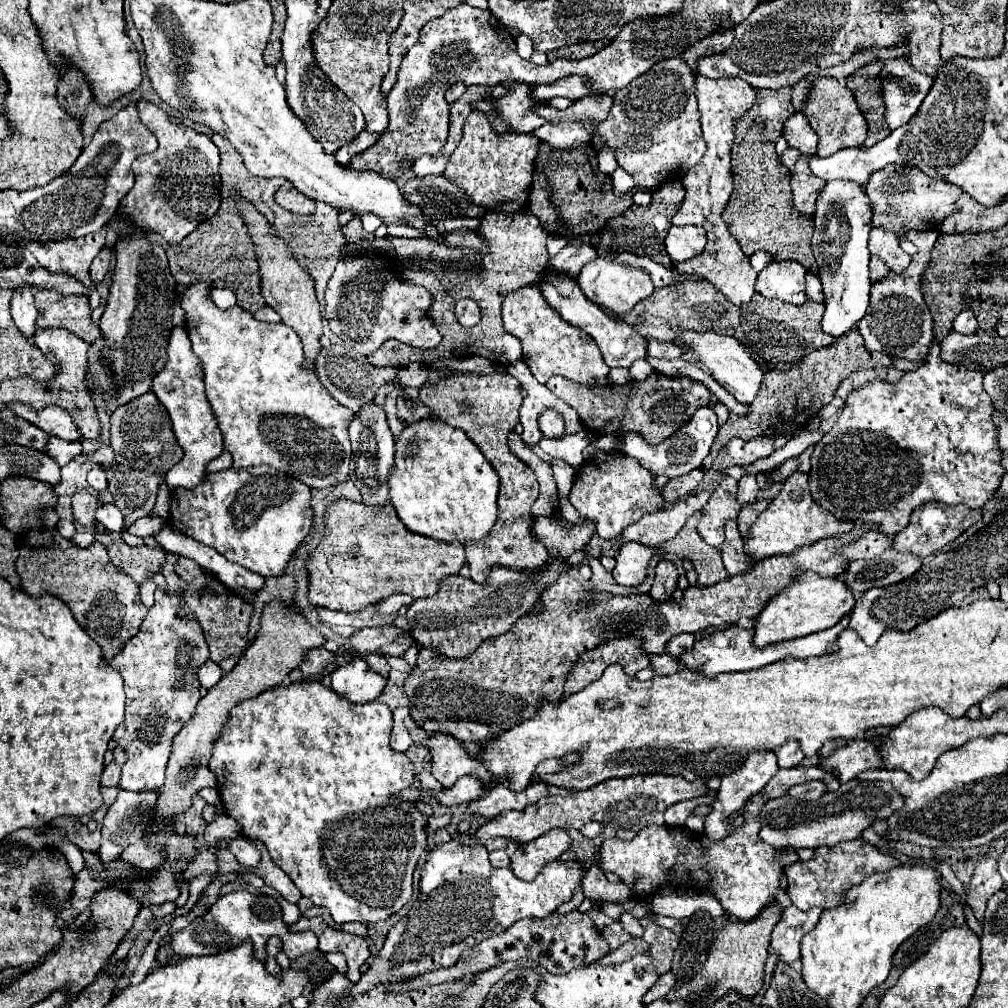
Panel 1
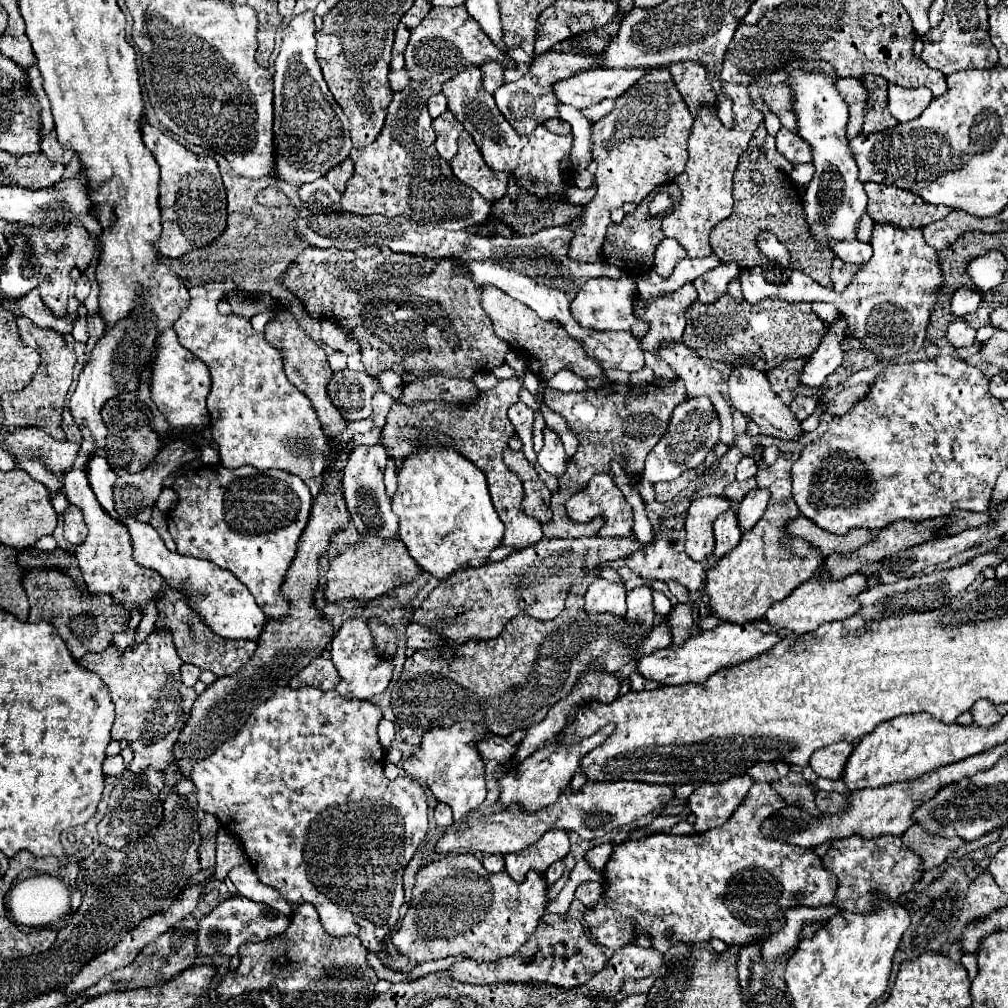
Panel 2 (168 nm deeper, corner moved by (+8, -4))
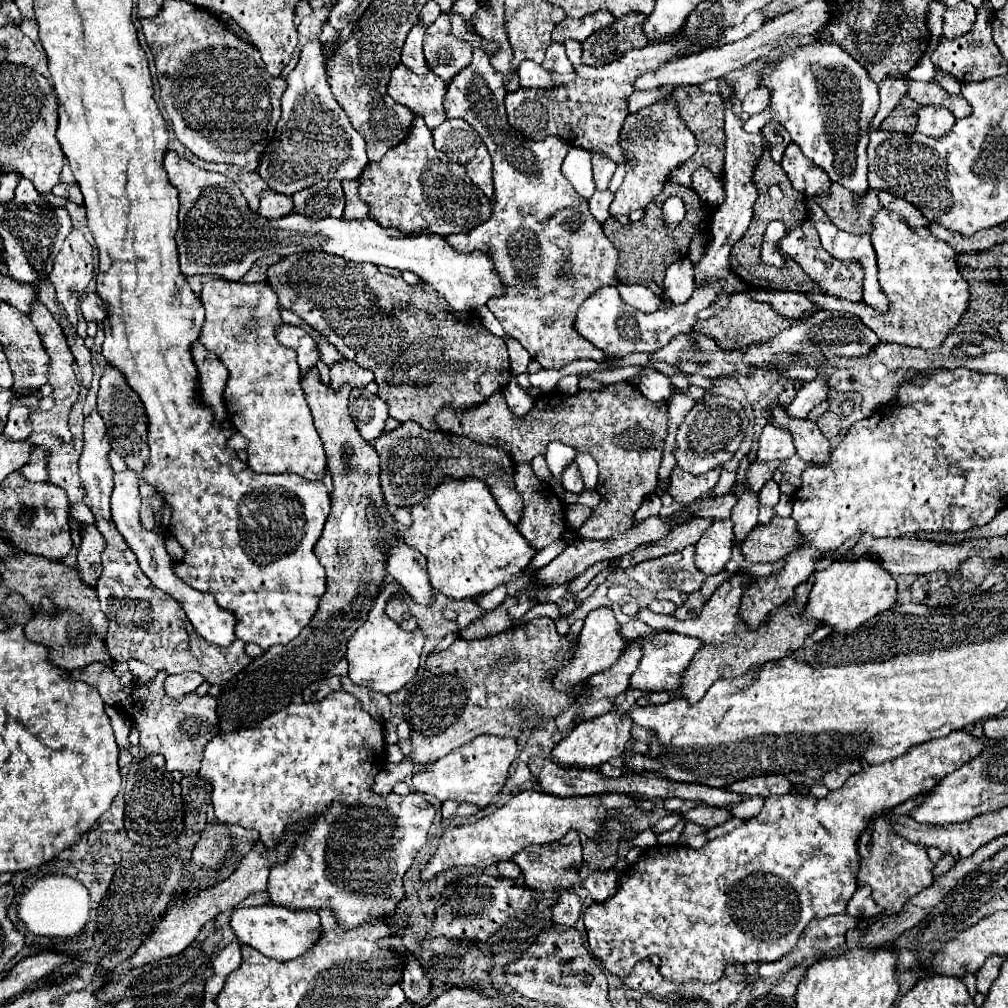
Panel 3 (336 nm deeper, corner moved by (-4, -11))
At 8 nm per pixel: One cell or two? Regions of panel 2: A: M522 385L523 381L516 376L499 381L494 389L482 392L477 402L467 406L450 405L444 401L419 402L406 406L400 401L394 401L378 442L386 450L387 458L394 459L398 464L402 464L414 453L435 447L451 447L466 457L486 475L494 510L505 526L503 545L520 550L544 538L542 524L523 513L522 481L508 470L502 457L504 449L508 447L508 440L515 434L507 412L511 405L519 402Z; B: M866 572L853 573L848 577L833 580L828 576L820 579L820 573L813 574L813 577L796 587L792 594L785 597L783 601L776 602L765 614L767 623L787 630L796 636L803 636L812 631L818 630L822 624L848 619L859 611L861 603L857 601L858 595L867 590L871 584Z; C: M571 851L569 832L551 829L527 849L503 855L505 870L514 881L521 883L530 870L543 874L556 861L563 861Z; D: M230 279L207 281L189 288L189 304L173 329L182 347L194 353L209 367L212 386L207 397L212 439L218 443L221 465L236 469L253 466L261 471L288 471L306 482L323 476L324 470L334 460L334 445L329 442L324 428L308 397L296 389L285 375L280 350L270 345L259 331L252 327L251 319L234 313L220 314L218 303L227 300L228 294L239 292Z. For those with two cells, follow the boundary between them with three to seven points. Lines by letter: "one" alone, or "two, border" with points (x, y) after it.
A: one
B: one
C: one
D: one

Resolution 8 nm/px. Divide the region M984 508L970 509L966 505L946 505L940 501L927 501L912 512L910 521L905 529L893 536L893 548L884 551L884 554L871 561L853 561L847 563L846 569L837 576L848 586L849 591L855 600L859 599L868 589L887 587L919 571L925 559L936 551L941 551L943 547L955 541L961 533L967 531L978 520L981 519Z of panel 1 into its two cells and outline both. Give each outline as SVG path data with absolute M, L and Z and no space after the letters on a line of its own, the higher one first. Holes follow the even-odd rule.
M927 501L927 504L921 505L912 512L910 521L905 529L893 536L893 549L901 553L915 554L916 557L925 559L936 551L941 551L943 547L955 541L961 533L967 531L978 520L981 519L984 508L970 509L966 505L946 505L940 501Z
M890 548L877 557L877 560L847 563L846 569L837 579L848 586L857 600L868 589L887 587L907 580L919 571L923 562L915 554L901 553Z

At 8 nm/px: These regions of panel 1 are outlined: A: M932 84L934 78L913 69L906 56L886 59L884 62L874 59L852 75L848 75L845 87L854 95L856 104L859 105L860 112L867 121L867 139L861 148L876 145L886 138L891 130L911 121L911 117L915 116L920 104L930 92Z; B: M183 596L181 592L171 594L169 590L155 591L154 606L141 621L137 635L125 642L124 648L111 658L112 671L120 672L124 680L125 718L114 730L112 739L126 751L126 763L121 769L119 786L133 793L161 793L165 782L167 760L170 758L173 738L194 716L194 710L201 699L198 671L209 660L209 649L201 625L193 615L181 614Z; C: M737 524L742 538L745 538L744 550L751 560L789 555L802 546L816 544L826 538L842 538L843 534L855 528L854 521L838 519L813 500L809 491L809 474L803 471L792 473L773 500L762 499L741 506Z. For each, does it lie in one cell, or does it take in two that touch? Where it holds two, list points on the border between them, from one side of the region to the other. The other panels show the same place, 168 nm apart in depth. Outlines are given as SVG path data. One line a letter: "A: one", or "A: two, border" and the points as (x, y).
A: two, border (883, 62), (879, 70), (880, 94), (884, 107), (883, 119), (890, 130)
B: one
C: two, border (770, 501), (749, 528), (746, 538)

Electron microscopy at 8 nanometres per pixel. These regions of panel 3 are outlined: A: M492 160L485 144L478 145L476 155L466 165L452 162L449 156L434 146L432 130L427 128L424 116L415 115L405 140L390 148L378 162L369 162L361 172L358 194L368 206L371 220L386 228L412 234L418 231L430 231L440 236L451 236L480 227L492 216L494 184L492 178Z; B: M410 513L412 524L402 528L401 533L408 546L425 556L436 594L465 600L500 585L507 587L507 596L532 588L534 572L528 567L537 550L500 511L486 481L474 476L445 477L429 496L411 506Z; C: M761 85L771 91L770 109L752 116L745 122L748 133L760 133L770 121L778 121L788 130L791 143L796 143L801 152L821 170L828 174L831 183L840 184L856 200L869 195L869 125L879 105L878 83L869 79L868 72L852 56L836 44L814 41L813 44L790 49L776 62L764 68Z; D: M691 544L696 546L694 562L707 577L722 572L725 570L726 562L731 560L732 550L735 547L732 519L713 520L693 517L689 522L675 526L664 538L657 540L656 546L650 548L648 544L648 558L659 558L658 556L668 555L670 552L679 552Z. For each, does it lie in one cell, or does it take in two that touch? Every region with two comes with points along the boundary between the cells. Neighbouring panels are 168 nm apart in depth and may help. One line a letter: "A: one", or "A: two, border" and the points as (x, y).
A: two, border (465, 165), (469, 178), (490, 199)
B: one
C: one
D: two, border (713, 520), (703, 532), (695, 544)

